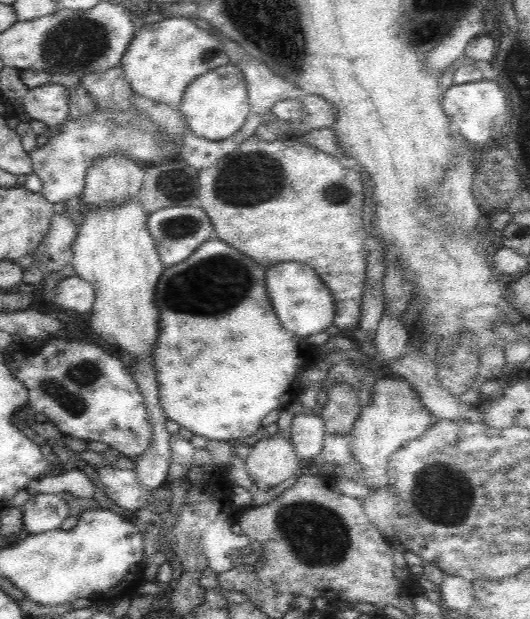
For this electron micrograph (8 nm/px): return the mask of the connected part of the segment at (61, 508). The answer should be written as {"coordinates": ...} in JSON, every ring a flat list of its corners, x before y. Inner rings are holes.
{"coordinates":[[35,494,30,495,29,499,22,506,23,509,23,526,29,532,29,534,42,534,42,532,48,532,48,530,57,529,62,526,62,521,72,511,68,507,68,504,58,494]]}

